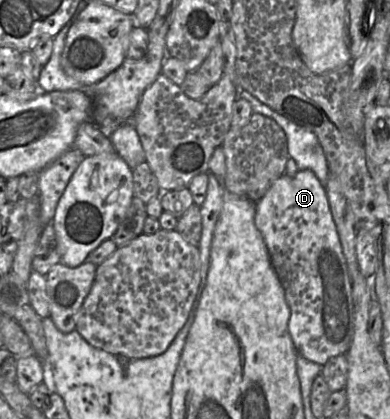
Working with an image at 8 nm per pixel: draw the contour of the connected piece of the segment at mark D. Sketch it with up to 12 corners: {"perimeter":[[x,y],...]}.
{"perimeter":[[276,179],[255,225],[298,355],[346,354],[352,285],[324,186]]}

